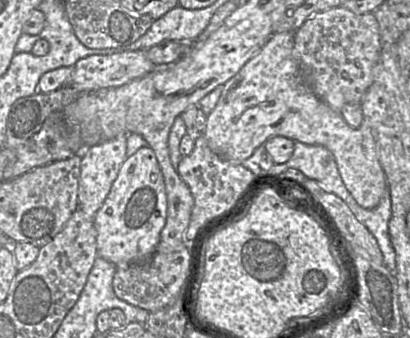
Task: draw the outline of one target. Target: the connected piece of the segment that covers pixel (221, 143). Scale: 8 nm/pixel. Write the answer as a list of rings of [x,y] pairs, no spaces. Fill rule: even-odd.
[[[294,32],[275,33],[236,75],[222,85],[220,98],[207,115],[202,136],[219,156],[240,164],[274,136],[283,136],[307,145],[324,146],[333,154],[342,181],[356,203],[364,209],[372,209],[387,192],[387,180],[378,159],[373,133],[365,120],[357,128],[349,126],[339,112],[312,92],[294,60],[293,48]]]

